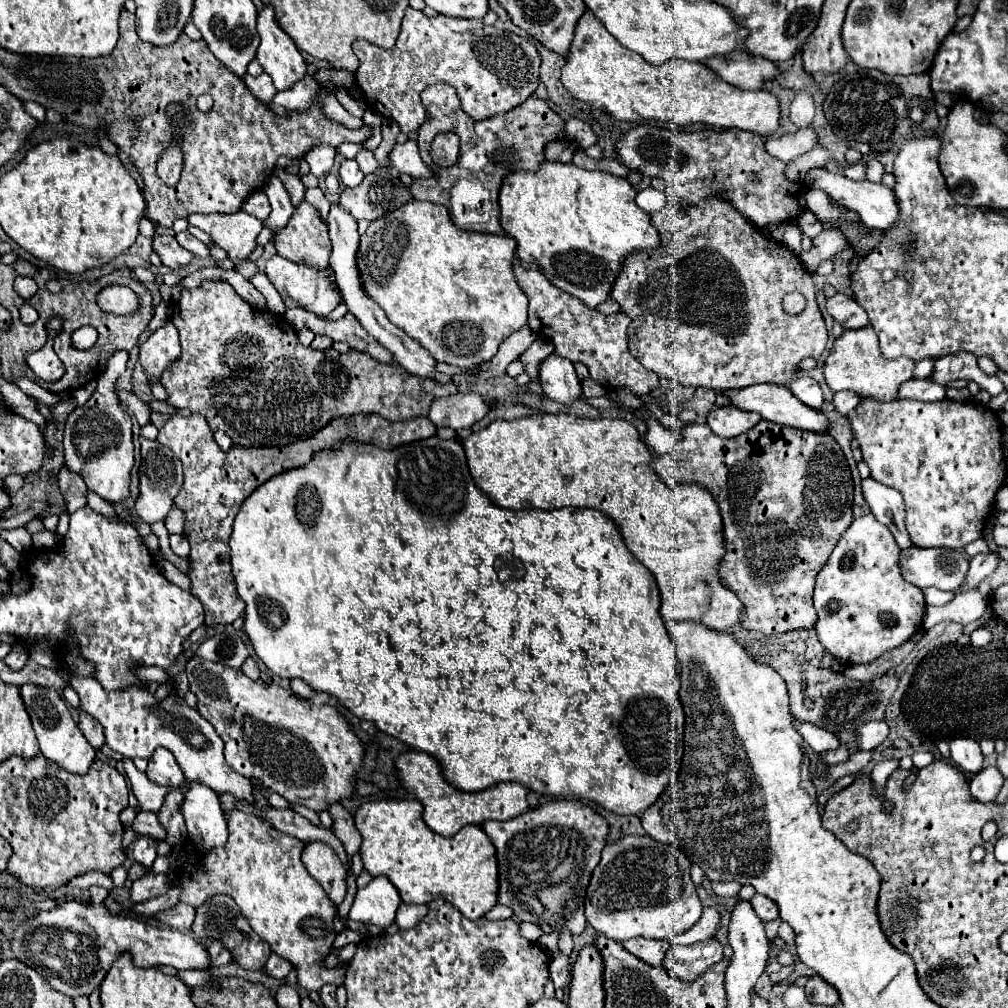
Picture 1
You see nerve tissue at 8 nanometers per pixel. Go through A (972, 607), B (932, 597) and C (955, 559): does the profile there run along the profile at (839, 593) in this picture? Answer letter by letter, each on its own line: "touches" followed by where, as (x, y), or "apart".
A: touches (923, 618)
B: touches (924, 597)
C: touches (903, 576)

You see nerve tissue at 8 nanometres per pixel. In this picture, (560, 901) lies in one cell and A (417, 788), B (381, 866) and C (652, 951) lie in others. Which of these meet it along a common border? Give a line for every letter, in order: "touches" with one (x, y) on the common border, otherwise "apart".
A: touches (505, 820)
B: touches (496, 858)
C: apart

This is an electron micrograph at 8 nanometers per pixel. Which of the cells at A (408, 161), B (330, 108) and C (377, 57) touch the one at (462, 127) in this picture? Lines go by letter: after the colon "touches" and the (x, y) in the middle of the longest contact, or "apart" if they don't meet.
A: touches (420, 156)
B: apart
C: touches (456, 94)

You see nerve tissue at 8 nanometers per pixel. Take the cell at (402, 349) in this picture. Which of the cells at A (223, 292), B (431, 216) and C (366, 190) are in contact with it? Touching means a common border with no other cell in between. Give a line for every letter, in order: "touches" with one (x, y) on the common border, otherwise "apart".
A: touches (410, 373)
B: touches (384, 309)
C: touches (347, 212)

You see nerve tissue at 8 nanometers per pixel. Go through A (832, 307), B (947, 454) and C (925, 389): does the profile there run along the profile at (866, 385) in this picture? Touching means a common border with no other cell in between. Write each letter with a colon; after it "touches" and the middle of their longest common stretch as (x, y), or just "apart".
A: touches (857, 328)
B: touches (879, 400)
C: touches (901, 384)

